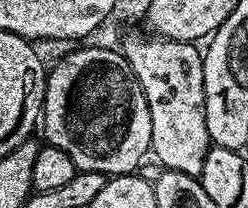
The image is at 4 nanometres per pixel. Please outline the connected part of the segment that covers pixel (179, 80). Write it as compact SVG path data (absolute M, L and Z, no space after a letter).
M155 34L126 36L120 44L122 55L144 90L148 114L152 114L152 156L162 163L163 169L198 178L212 141L206 125L203 53L196 49L193 43L162 39Z

